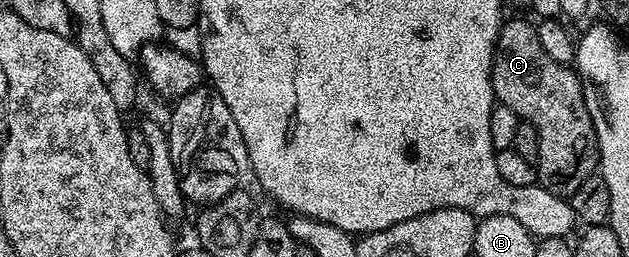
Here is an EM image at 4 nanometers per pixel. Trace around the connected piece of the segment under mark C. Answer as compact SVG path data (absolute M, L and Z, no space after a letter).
M507 19L494 50L494 69L490 71L494 99L508 106L523 121L532 121L540 138L536 161L536 180L555 196L568 198L600 164L600 136L594 133L594 120L586 109L583 81L573 67L558 64L546 54L538 41L535 25Z

